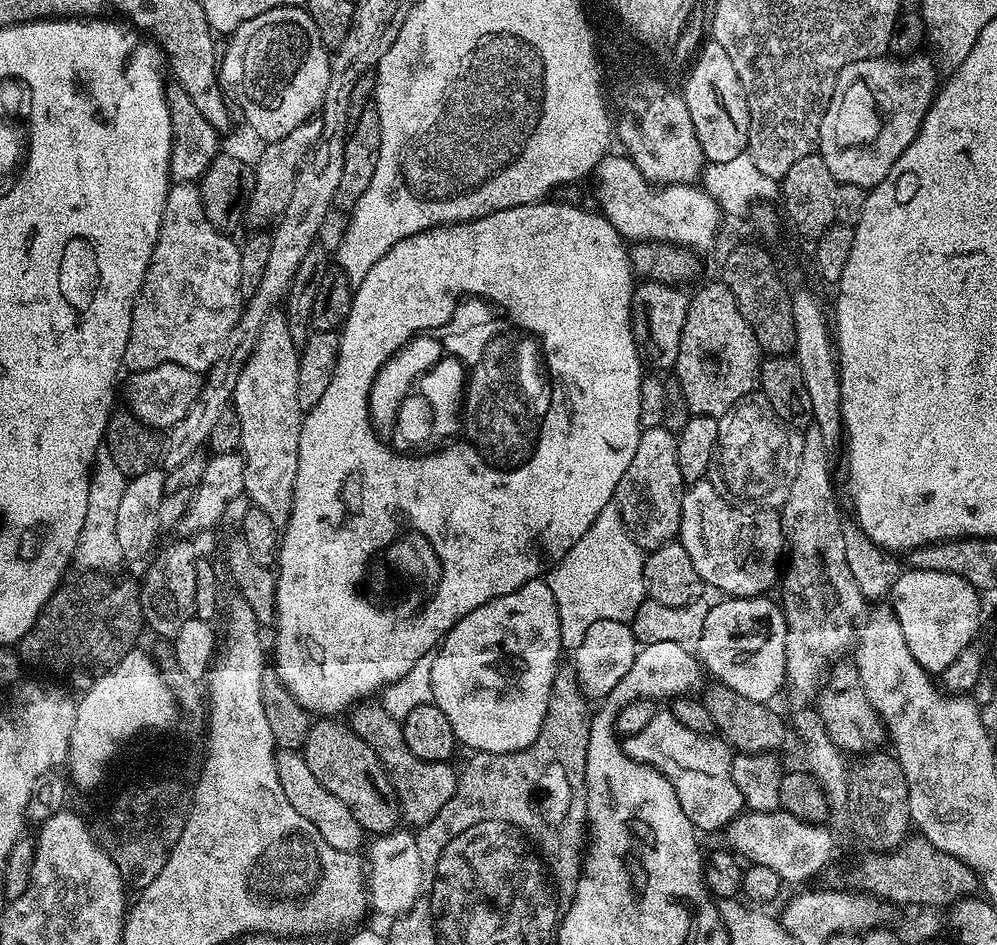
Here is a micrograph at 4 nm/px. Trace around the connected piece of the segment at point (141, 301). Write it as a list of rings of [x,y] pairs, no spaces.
[[[172,184],[169,187],[160,237],[154,246],[152,261],[140,287],[140,294],[132,308],[130,338],[126,342],[123,362],[123,367],[129,373],[150,370],[163,363],[178,363],[204,374],[214,366],[214,362],[218,362],[226,346],[226,338],[230,338],[230,330],[234,330],[246,299],[240,289],[240,244],[232,239],[231,235],[216,231],[210,218],[206,218],[200,189],[196,184]]]

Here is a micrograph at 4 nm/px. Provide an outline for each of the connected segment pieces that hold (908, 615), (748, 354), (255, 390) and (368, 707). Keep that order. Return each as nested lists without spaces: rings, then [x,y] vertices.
[[[917,568],[901,571],[900,577],[892,584],[890,611],[898,618],[898,626],[902,626],[902,638],[906,638],[906,646],[910,654],[914,654],[914,662],[918,662],[918,666],[925,668],[929,674],[941,674],[969,648],[980,628],[980,596],[977,588],[966,582],[966,578],[958,578],[958,574]]]
[[[715,282],[698,289],[696,296],[694,292],[688,302],[674,369],[689,413],[719,418],[723,412],[730,410],[730,406],[753,395],[760,383],[761,359],[758,339],[739,313],[738,305],[727,286]]]
[[[283,318],[267,320],[258,334],[256,349],[252,357],[244,364],[242,374],[236,383],[232,395],[232,404],[238,424],[241,426],[238,452],[244,461],[245,488],[243,495],[250,501],[251,507],[262,510],[270,522],[280,530],[287,525],[292,513],[294,498],[294,478],[298,478],[298,438],[304,421],[302,409],[298,406],[298,346],[290,338],[288,321]]]
[[[368,698],[363,702],[357,702],[350,709],[350,723],[354,734],[358,734],[378,754],[382,766],[392,783],[392,789],[396,792],[396,800],[400,803],[400,815],[405,825],[419,830],[450,802],[450,798],[456,789],[457,769],[451,763],[442,760],[423,760],[414,754],[410,754],[410,746],[406,746],[406,738],[400,729],[401,721],[395,720],[384,709],[380,702]]]

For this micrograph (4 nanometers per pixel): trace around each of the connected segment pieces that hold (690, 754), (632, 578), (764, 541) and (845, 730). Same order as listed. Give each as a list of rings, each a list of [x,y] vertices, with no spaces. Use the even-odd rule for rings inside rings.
[[[660,710],[638,734],[623,737],[624,752],[629,761],[651,764],[668,780],[686,818],[701,833],[727,829],[740,815],[744,799],[732,781],[733,753],[715,735],[703,736],[682,726],[671,711]]]
[[[615,501],[602,508],[598,518],[574,542],[574,546],[547,573],[550,594],[554,594],[560,623],[560,642],[565,649],[575,650],[594,622],[603,619],[627,624],[635,616],[639,604],[646,599],[644,591],[645,549],[630,538]]]
[[[707,478],[687,485],[680,511],[678,542],[690,554],[709,589],[717,588],[725,597],[758,596],[778,580],[776,563],[786,552],[780,517],[772,510],[749,510],[729,504],[714,490]]]
[[[838,666],[833,669],[832,676],[821,692],[818,702],[818,711],[830,738],[846,754],[851,752],[868,752],[876,754],[886,744],[886,727],[883,720],[876,712],[874,706],[870,706],[870,698],[866,698],[866,690],[862,690],[862,678],[858,678],[858,670],[855,666]]]

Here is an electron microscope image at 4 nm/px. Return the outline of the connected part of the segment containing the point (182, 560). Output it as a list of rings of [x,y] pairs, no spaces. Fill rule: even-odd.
[[[180,538],[177,541],[164,549],[161,547],[155,553],[157,556],[153,558],[152,565],[149,566],[148,573],[144,576],[144,581],[139,581],[138,584],[140,615],[147,631],[149,628],[150,631],[157,632],[160,636],[168,636],[167,638],[175,638],[178,630],[182,630],[184,623],[193,619],[196,614],[194,589],[196,575],[198,575],[196,569],[198,553],[191,539]]]

